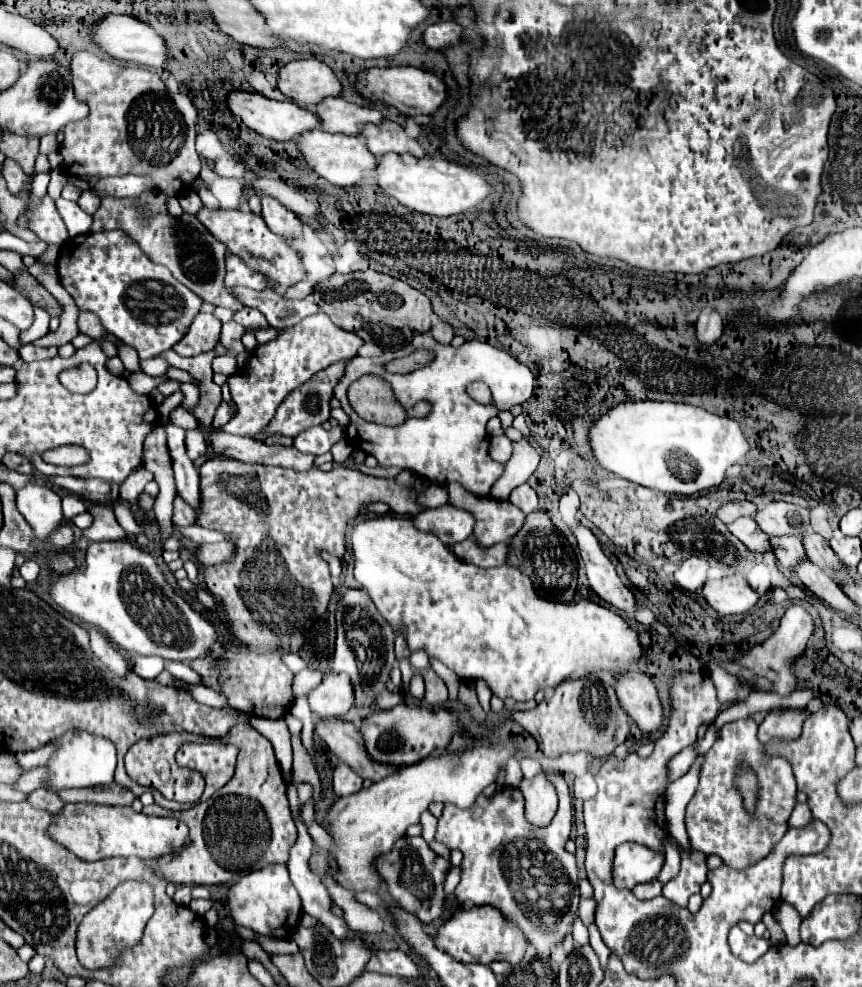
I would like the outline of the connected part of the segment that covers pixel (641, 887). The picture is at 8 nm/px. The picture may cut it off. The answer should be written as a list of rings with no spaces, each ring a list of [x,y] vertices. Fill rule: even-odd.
[[[649,881],[649,883],[639,883],[635,885],[631,891],[635,897],[639,899],[653,899],[653,897],[659,897],[661,895],[661,883],[659,881]]]

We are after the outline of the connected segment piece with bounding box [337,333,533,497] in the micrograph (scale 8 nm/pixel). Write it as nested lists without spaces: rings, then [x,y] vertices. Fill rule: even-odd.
[[[417,333],[411,341],[411,345],[399,349],[393,353],[393,359],[387,359],[385,355],[383,357],[375,357],[375,359],[365,359],[365,357],[355,357],[345,375],[341,377],[341,383],[337,385],[337,399],[341,401],[341,407],[343,411],[351,417],[351,425],[347,429],[347,441],[357,447],[359,451],[365,451],[369,455],[373,455],[381,467],[401,467],[401,469],[409,469],[409,471],[415,471],[417,475],[433,481],[433,483],[451,483],[451,481],[459,481],[463,487],[467,487],[469,491],[477,493],[477,495],[485,495],[489,497],[489,489],[491,485],[499,479],[499,475],[503,473],[503,465],[493,461],[489,457],[489,437],[487,437],[487,431],[485,431],[485,425],[491,417],[495,417],[499,411],[505,411],[505,409],[511,409],[513,405],[521,405],[525,403],[529,397],[531,397],[531,391],[533,391],[533,373],[523,365],[519,363],[513,355],[489,345],[489,343],[483,343],[483,341],[465,341],[461,347],[451,347],[451,345],[441,345],[433,337],[429,335],[421,335]],[[427,348],[434,353],[434,359],[425,367],[421,369],[415,369],[407,375],[395,375],[395,373],[389,373],[385,369],[385,365],[393,359],[399,359],[403,355],[411,355],[413,351],[417,349]],[[365,373],[375,373],[383,379],[387,379],[395,391],[395,397],[397,401],[405,407],[405,409],[411,409],[415,403],[419,401],[427,401],[431,407],[429,415],[427,417],[421,417],[421,419],[407,419],[401,427],[385,427],[385,425],[377,425],[377,423],[371,423],[371,421],[365,421],[361,419],[355,409],[349,405],[349,399],[347,399],[347,387],[359,379],[361,375]],[[475,381],[481,381],[485,383],[491,393],[493,393],[493,401],[495,401],[495,407],[491,405],[479,405],[475,399],[471,399],[467,395],[467,385],[469,383],[475,383]]]

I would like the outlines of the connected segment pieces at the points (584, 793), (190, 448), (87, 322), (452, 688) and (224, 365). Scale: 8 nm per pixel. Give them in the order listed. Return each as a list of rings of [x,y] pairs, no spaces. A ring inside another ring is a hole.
[[[585,773],[583,777],[577,777],[575,785],[573,785],[573,791],[575,791],[575,799],[583,799],[583,801],[591,799],[597,793],[595,777],[591,773]]]
[[[193,429],[193,431],[187,431],[187,437],[185,437],[185,447],[187,447],[187,455],[191,461],[197,461],[199,457],[205,455],[207,451],[207,441],[205,441],[205,435],[201,429]]]
[[[83,311],[79,313],[79,331],[91,339],[101,339],[105,335],[105,329],[97,323],[97,319],[93,319],[93,315],[85,315]]]
[[[431,661],[431,669],[445,681],[445,685],[447,685],[447,689],[449,689],[449,699],[451,699],[451,701],[457,699],[457,689],[459,689],[461,679],[459,679],[453,671],[449,671],[441,661]]]
[[[223,355],[223,357],[215,357],[213,359],[213,371],[215,373],[223,373],[223,375],[233,375],[235,373],[235,357]]]

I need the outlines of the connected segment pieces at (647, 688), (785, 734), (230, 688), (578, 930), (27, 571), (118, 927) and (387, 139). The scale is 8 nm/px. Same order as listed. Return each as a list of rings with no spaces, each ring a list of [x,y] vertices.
[[[639,669],[625,671],[615,679],[613,687],[623,709],[639,725],[645,737],[659,729],[663,711],[657,697],[657,689],[645,673],[641,673]]]
[[[793,709],[789,711],[789,715],[781,715],[781,713],[775,713],[769,715],[769,719],[765,719],[761,725],[759,725],[759,733],[757,733],[757,739],[767,745],[771,741],[781,741],[781,743],[787,743],[787,741],[795,741],[799,735],[801,735],[801,725],[803,721],[807,719],[809,711],[801,711],[801,709]]]
[[[217,643],[205,657],[193,659],[189,663],[193,671],[197,671],[203,683],[227,697],[227,705],[255,717],[281,719],[291,709],[291,681],[293,673],[283,665],[277,653],[253,653],[247,651],[245,657],[233,653],[227,645]]]
[[[577,914],[575,915],[575,921],[573,921],[573,927],[571,927],[571,933],[573,933],[573,939],[577,941],[577,945],[585,945],[585,943],[589,943],[587,927],[583,925],[583,921],[579,919]]]
[[[25,561],[25,563],[19,567],[19,573],[21,573],[21,577],[23,577],[27,583],[35,581],[37,575],[39,575],[39,563],[35,563],[35,561]]]
[[[125,881],[115,887],[115,891],[95,905],[81,921],[77,931],[77,955],[85,969],[113,967],[125,949],[135,947],[141,937],[147,921],[155,911],[153,885],[147,881]]]
[[[387,121],[385,127],[377,129],[377,127],[365,127],[365,135],[367,135],[367,147],[369,151],[377,157],[383,157],[387,153],[411,153],[413,157],[425,157],[425,149],[423,145],[409,137],[405,133],[405,129],[399,123]]]

